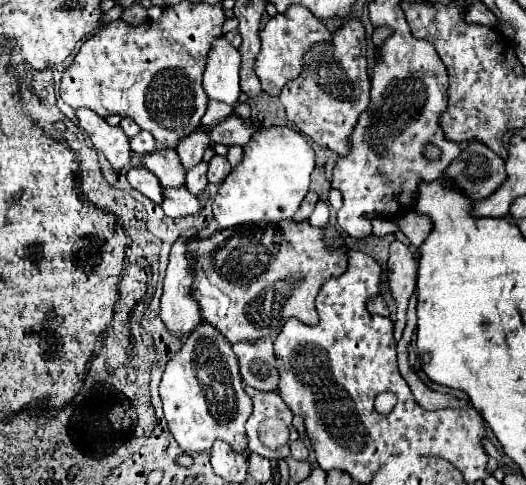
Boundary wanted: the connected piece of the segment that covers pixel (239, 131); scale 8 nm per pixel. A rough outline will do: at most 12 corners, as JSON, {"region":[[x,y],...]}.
{"region":[[228,116],[210,130],[216,144],[244,146],[252,138],[240,116]]}

